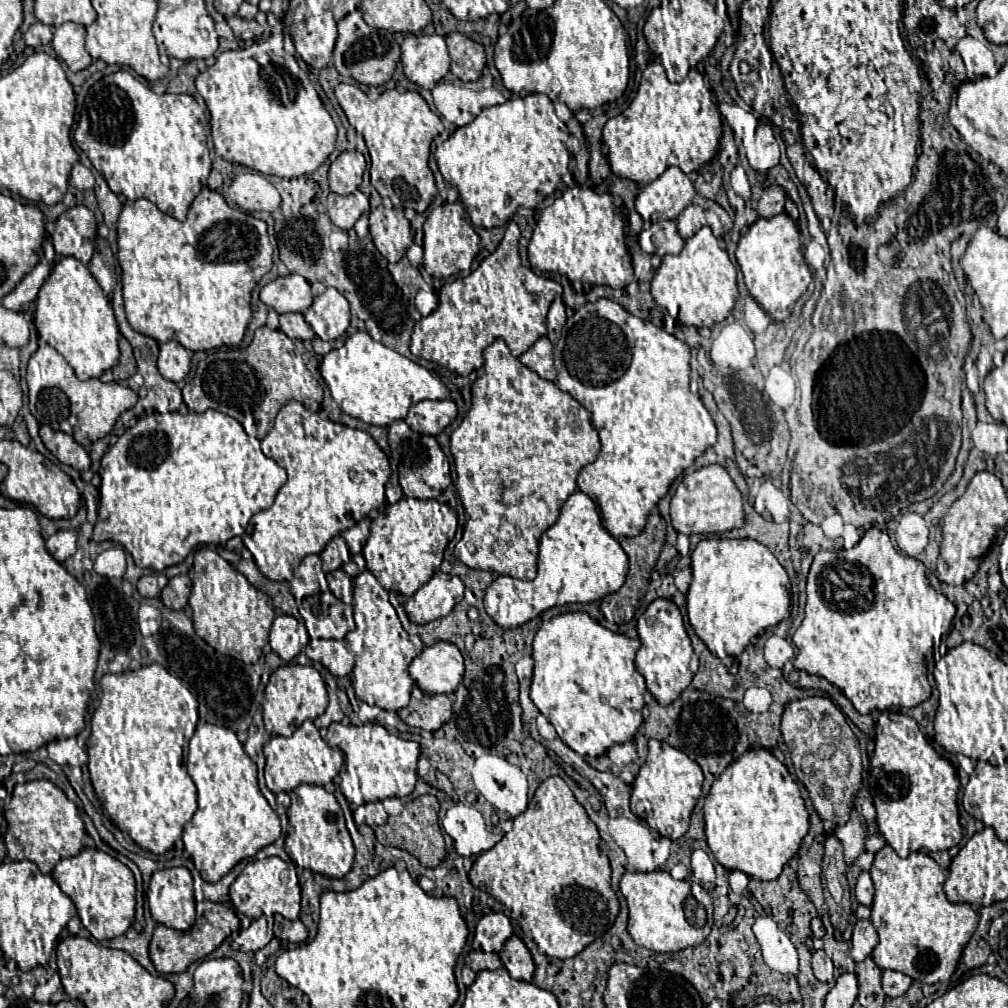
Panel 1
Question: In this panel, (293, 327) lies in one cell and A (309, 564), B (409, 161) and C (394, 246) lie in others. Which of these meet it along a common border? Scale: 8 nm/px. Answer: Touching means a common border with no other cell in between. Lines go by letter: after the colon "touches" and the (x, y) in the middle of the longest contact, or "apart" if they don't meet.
A: apart
B: apart
C: apart

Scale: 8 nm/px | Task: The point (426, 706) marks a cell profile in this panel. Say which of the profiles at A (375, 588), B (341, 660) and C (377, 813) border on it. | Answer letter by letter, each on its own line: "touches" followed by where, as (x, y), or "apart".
A: touches (409, 699)
B: apart
C: apart

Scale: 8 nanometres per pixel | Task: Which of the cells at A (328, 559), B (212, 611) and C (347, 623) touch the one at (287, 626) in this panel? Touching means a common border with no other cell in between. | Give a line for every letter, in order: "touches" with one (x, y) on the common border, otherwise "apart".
A: apart
B: touches (270, 628)
C: touches (303, 627)

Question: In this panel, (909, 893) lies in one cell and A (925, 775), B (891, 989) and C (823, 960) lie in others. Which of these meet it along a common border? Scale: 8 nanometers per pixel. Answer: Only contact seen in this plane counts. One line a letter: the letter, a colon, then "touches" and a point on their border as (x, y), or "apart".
A: touches (908, 854)
B: touches (899, 971)
C: apart

